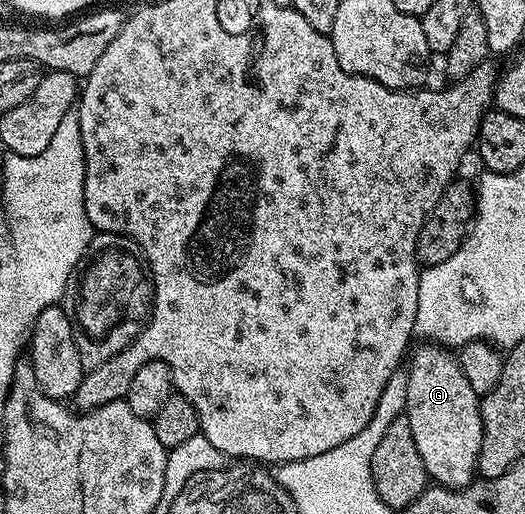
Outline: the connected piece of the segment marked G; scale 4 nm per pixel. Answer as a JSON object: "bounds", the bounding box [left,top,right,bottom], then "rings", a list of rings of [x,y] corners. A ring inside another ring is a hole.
{"bounds":[404,345,482,489],"rings":[[[427,345],[412,361],[410,377],[406,382],[406,407],[404,416],[412,427],[412,439],[416,439],[416,451],[424,459],[426,476],[435,486],[444,489],[463,489],[475,480],[478,457],[482,454],[482,407],[480,395],[472,391],[464,371],[460,371],[457,356],[449,348]]]}

